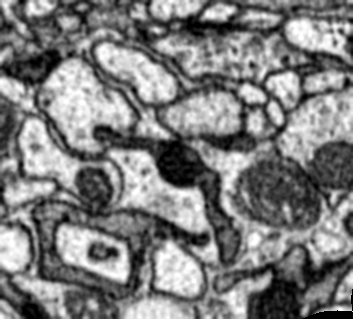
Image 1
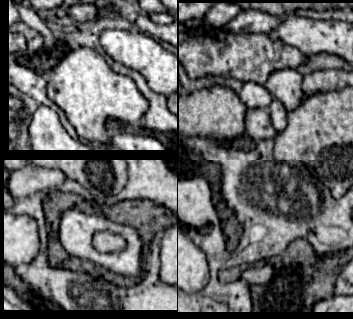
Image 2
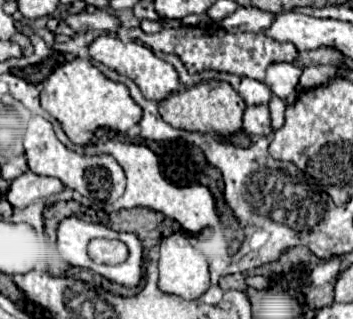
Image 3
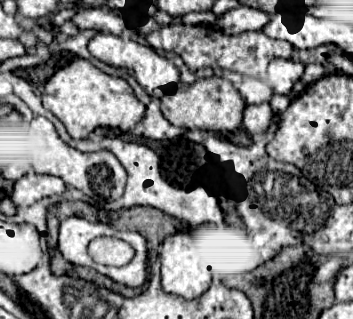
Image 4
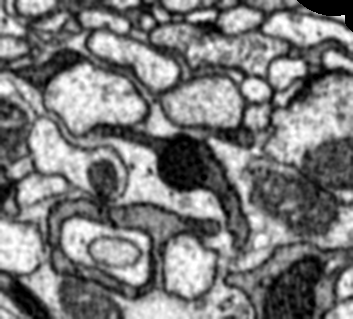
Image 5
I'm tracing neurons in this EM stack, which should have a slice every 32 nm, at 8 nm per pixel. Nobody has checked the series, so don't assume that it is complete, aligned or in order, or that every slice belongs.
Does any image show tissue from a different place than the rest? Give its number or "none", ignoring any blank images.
none

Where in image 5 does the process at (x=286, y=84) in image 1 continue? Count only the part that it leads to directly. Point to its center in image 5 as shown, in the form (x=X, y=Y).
(x=284, y=71)

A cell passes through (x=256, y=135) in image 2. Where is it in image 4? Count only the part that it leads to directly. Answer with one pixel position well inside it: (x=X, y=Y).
(x=258, y=119)

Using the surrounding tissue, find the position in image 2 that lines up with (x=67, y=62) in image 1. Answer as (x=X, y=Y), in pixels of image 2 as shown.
(x=76, y=52)

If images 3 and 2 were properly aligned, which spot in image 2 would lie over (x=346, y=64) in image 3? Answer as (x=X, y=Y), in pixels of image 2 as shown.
(x=348, y=66)

